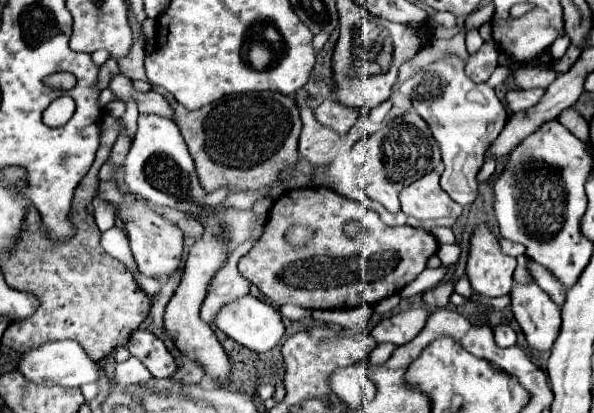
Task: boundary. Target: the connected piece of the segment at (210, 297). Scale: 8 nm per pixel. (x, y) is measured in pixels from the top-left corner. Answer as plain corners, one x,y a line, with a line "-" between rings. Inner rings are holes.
252,239
238,246
230,254
228,263
214,275
208,295
204,299
204,305
200,309
200,317
206,323
214,323
218,311
228,305
230,301
236,301
238,297
244,297
250,293
250,281
244,281
238,270
238,262
255,244
257,239
-
244,283
246,283
246,293
244,293

